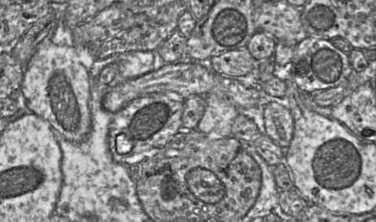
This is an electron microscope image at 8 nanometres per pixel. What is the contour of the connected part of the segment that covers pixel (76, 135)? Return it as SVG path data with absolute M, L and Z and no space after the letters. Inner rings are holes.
M46 39L40 43L29 61L21 85L22 93L27 100L28 110L46 120L53 131L60 133L65 139L79 143L82 142L91 130L90 111L90 73L87 66L81 62L79 50L88 48L85 45L58 45Z

